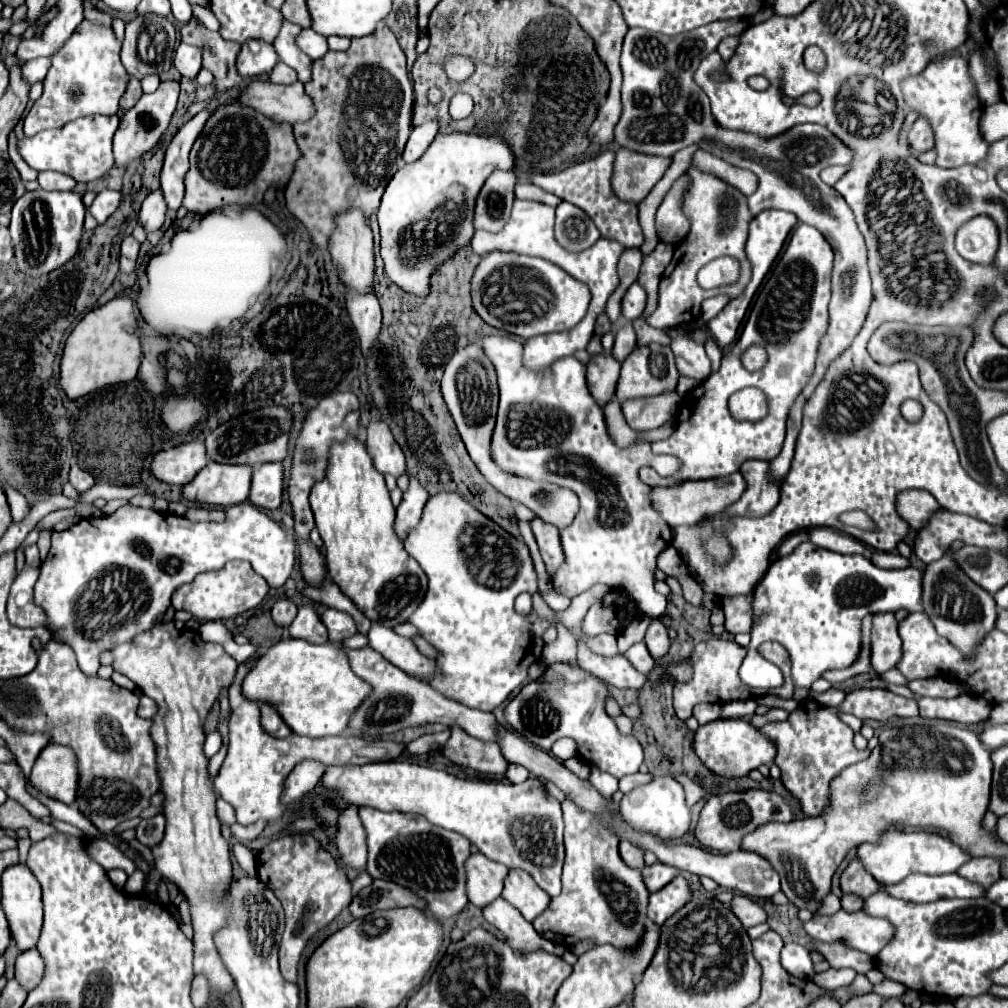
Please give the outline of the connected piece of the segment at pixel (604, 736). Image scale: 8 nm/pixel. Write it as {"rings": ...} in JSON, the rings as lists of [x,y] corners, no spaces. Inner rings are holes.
{"rings":[[[554,662],[546,666],[544,674],[538,680],[528,682],[508,702],[508,706],[504,708],[504,716],[516,732],[526,736],[528,742],[540,746],[542,750],[550,750],[550,746],[560,736],[574,738],[582,760],[586,760],[588,764],[596,764],[602,772],[622,778],[638,772],[642,764],[642,746],[638,740],[628,740],[618,732],[616,722],[604,710],[608,696],[608,686],[592,672],[586,672],[578,664],[572,666]]]}

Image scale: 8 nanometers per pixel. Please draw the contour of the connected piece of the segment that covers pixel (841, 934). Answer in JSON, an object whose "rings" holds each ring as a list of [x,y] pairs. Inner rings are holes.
{"rings":[[[838,910],[836,914],[832,916],[814,916],[812,920],[808,920],[804,924],[804,930],[814,938],[814,940],[820,940],[820,942],[844,942],[844,946],[852,948],[852,950],[860,950],[860,952],[866,952],[868,956],[876,956],[892,938],[892,924],[886,922],[884,918],[872,918],[864,912],[844,912],[844,910]]]}

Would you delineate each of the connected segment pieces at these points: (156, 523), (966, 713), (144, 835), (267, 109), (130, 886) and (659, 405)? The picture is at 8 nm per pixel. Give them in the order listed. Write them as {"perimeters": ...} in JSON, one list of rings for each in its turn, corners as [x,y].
{"perimeters":[[[[242,502],[242,504],[236,504],[232,508],[226,510],[226,520],[224,522],[190,522],[186,518],[180,518],[180,516],[172,516],[172,514],[160,514],[160,512],[154,512],[154,510],[144,510],[144,508],[136,508],[132,504],[126,504],[122,508],[118,508],[112,516],[106,516],[106,518],[84,518],[80,522],[76,522],[74,526],[62,530],[62,532],[54,532],[52,534],[52,548],[46,556],[46,560],[42,562],[40,566],[40,576],[34,584],[34,604],[40,606],[46,614],[46,622],[48,622],[48,632],[52,634],[52,640],[60,642],[60,644],[68,644],[76,658],[78,658],[78,666],[82,672],[86,674],[96,674],[98,668],[100,668],[100,654],[104,650],[110,650],[112,646],[120,644],[120,642],[130,642],[136,634],[144,632],[144,630],[150,630],[156,622],[162,620],[162,616],[166,614],[168,606],[170,606],[170,596],[172,592],[186,584],[186,582],[192,582],[194,576],[198,576],[200,572],[210,572],[210,570],[220,570],[220,566],[224,566],[226,562],[230,560],[246,560],[252,564],[252,568],[268,582],[270,588],[280,588],[288,578],[290,578],[290,572],[294,568],[294,552],[296,552],[296,542],[290,540],[284,532],[282,526],[278,526],[272,518],[268,518],[260,508],[256,508],[254,504],[250,502]]],[[[960,694],[950,700],[942,698],[918,698],[918,708],[922,718],[952,720],[958,724],[978,724],[990,714],[990,704],[972,694]]],[[[156,814],[152,818],[146,818],[142,820],[138,826],[136,826],[136,840],[148,848],[154,848],[158,846],[158,842],[162,840],[162,834],[164,834],[164,816],[162,814]]],[[[252,80],[240,94],[238,104],[254,108],[266,114],[274,122],[306,122],[314,116],[312,100],[304,94],[304,84],[296,80],[294,84],[272,84],[262,80]]],[[[134,870],[134,872],[130,874],[124,890],[126,890],[128,894],[140,894],[140,892],[144,890],[144,886],[146,886],[146,874],[144,874],[142,870]]],[[[660,394],[656,398],[632,398],[622,402],[622,412],[628,426],[636,432],[660,428],[664,422],[674,420],[678,412],[678,394]]]]}

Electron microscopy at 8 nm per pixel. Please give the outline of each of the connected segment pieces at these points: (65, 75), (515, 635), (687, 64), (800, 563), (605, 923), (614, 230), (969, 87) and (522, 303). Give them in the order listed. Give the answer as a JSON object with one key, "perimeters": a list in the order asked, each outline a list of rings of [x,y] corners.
{"perimeters":[[[[84,20],[76,28],[76,34],[72,34],[72,38],[52,56],[52,66],[44,78],[44,92],[32,104],[30,112],[24,118],[24,134],[32,136],[46,128],[62,128],[66,122],[88,114],[116,114],[120,96],[124,94],[128,82],[128,72],[120,62],[120,46],[122,42],[116,38],[112,26],[100,26],[90,20]]],[[[438,492],[428,498],[422,518],[408,534],[404,548],[428,576],[428,592],[418,610],[410,616],[410,622],[420,630],[422,638],[440,650],[440,656],[436,658],[438,676],[428,678],[426,682],[434,690],[466,704],[468,708],[492,712],[528,678],[528,666],[542,656],[542,634],[550,628],[550,624],[540,620],[536,614],[522,616],[514,610],[518,576],[536,576],[528,546],[480,514],[480,510],[460,498],[460,494]]],[[[718,20],[712,22],[708,26],[700,26],[696,30],[690,30],[686,34],[676,34],[676,36],[666,36],[666,34],[656,34],[656,32],[648,32],[648,30],[640,30],[640,28],[630,28],[626,38],[624,38],[624,46],[622,46],[622,74],[624,74],[624,84],[622,84],[622,118],[614,128],[614,140],[618,146],[626,148],[626,150],[634,150],[640,154],[652,154],[652,156],[672,156],[678,150],[700,142],[700,148],[734,164],[740,168],[748,168],[752,170],[758,178],[760,178],[760,186],[756,192],[747,198],[748,207],[752,216],[760,214],[764,210],[770,208],[780,208],[780,210],[788,210],[794,212],[798,216],[800,222],[814,226],[816,230],[820,230],[820,234],[828,240],[828,244],[834,250],[834,268],[832,268],[832,298],[830,298],[830,328],[828,334],[822,338],[820,350],[818,350],[818,360],[816,360],[816,370],[808,382],[808,386],[800,392],[800,396],[796,398],[790,416],[788,416],[788,430],[786,430],[786,440],[784,440],[784,448],[778,454],[778,458],[774,458],[772,462],[792,462],[794,456],[794,446],[796,446],[796,438],[802,426],[802,410],[804,404],[808,402],[808,398],[812,396],[812,392],[816,390],[816,386],[820,384],[820,380],[824,378],[828,366],[832,360],[838,358],[840,352],[844,352],[854,336],[860,332],[866,314],[868,314],[868,306],[872,302],[872,288],[870,288],[870,274],[868,274],[868,264],[866,264],[866,244],[864,238],[854,222],[854,214],[852,210],[846,206],[846,200],[828,184],[824,184],[820,180],[820,172],[830,166],[830,164],[850,164],[854,158],[852,148],[844,146],[844,142],[840,142],[826,126],[820,124],[798,124],[794,128],[790,128],[788,132],[770,138],[770,140],[762,140],[758,136],[752,134],[744,134],[744,132],[732,132],[732,130],[724,130],[714,122],[714,116],[710,112],[710,100],[704,94],[704,90],[700,86],[696,86],[694,82],[694,70],[696,66],[702,62],[702,58],[706,58],[710,52],[716,50],[716,46],[720,44],[720,40],[728,38],[728,36],[738,36],[748,28],[746,20]]],[[[802,542],[792,554],[778,558],[766,572],[766,576],[754,588],[754,612],[758,622],[752,628],[750,650],[758,648],[766,640],[780,642],[792,660],[792,678],[794,686],[810,688],[814,680],[822,676],[824,670],[830,668],[846,668],[854,664],[860,652],[860,622],[866,614],[876,612],[896,612],[906,608],[908,612],[922,610],[922,572],[916,568],[904,570],[884,570],[874,566],[868,558],[860,554],[838,554],[810,542]]],[[[570,798],[562,802],[564,812],[564,846],[566,862],[562,872],[562,892],[550,898],[544,914],[532,922],[538,934],[572,948],[578,940],[596,938],[598,944],[614,944],[618,948],[632,948],[644,934],[648,890],[642,882],[640,870],[628,868],[618,854],[620,838],[606,826],[598,814],[580,810]]],[[[606,150],[606,152],[598,154],[596,158],[574,164],[574,166],[562,170],[562,172],[530,174],[530,182],[538,184],[540,188],[544,188],[544,190],[560,196],[562,200],[572,202],[578,208],[582,208],[592,218],[592,222],[596,224],[602,238],[616,240],[626,248],[634,248],[634,246],[638,248],[644,242],[644,234],[642,234],[642,228],[638,224],[638,206],[622,202],[618,196],[614,196],[612,186],[610,186],[612,164],[614,164],[614,152]]],[[[960,56],[930,62],[920,74],[908,76],[902,82],[904,102],[918,116],[926,118],[934,132],[936,166],[958,168],[964,164],[978,164],[986,158],[988,142],[978,130],[982,104],[978,102],[976,88],[968,76],[968,62]]],[[[490,252],[474,272],[472,304],[486,324],[520,338],[532,338],[576,326],[588,310],[590,290],[548,260],[514,252]]]]}

